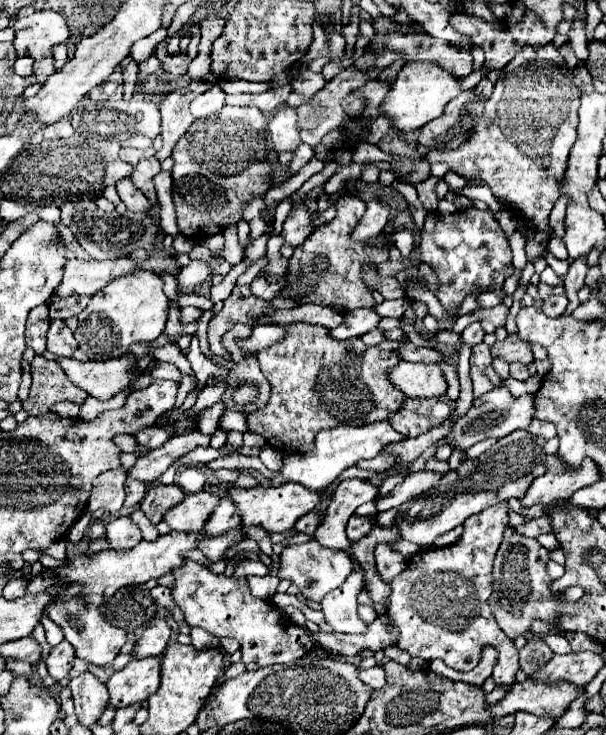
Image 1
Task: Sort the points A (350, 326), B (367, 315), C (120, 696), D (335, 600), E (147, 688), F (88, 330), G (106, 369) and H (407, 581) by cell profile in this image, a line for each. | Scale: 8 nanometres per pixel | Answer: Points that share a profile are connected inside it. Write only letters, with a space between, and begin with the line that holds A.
A B
C E
D
F
G
H

